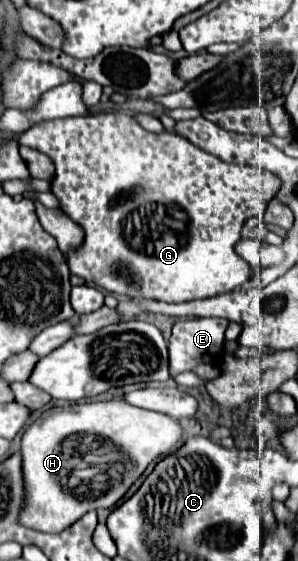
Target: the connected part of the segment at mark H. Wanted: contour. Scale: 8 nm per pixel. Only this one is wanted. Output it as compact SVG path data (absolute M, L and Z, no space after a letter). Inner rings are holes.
M120 398L84 402L38 418L22 434L26 506L20 522L28 528L56 534L88 510L112 508L156 456L172 454L184 440L184 432L174 418L136 408ZM90 466L102 468L110 478L82 480L74 474L78 468Z

